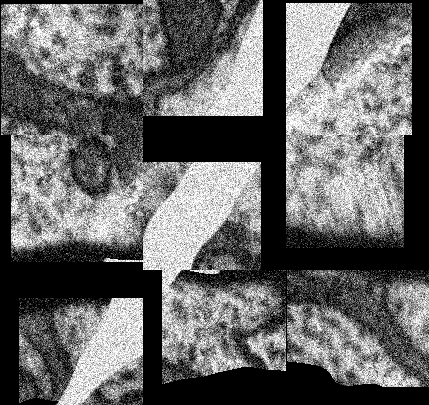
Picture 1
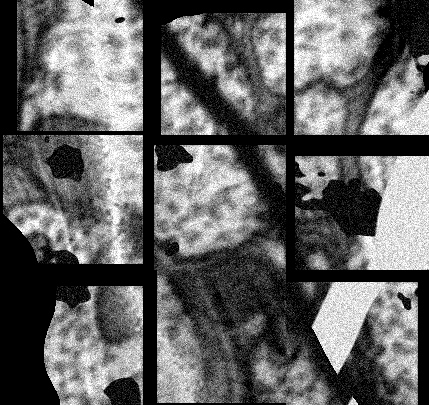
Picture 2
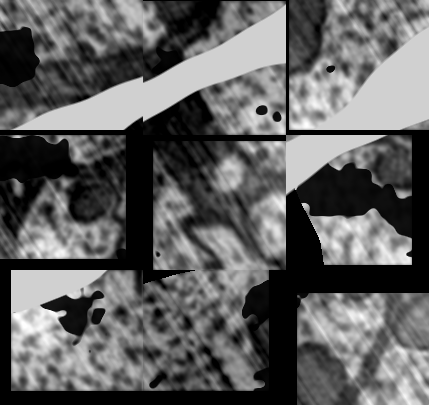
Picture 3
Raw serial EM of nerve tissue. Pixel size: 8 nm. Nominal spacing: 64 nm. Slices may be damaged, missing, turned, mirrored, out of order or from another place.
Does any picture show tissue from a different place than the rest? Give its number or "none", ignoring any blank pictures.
none

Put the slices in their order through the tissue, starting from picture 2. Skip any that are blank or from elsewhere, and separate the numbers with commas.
2, 1, 3

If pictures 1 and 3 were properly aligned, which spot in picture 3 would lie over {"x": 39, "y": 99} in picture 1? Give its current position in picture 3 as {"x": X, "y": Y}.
{"x": 42, "y": 79}

